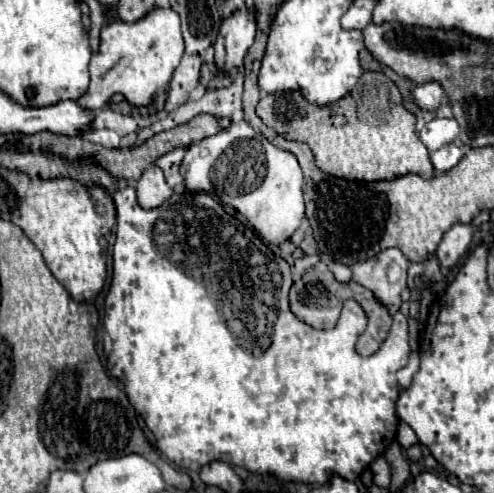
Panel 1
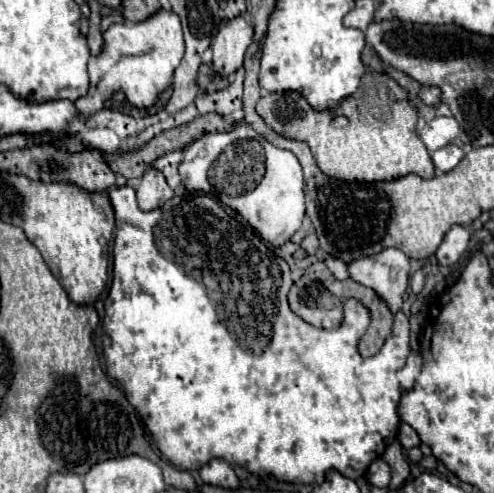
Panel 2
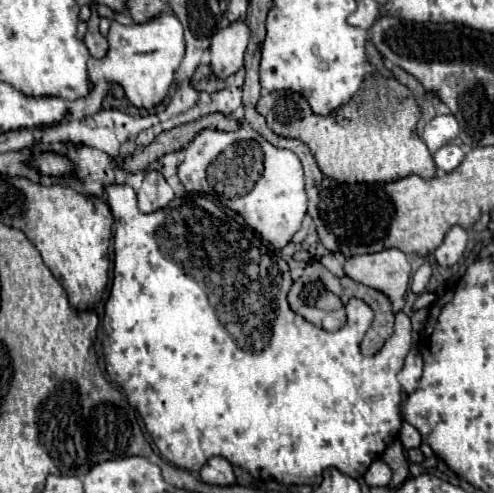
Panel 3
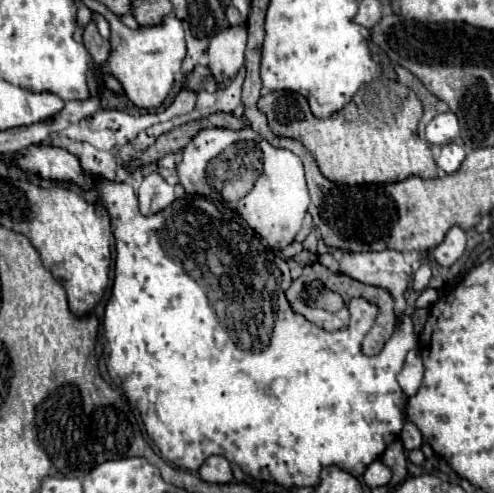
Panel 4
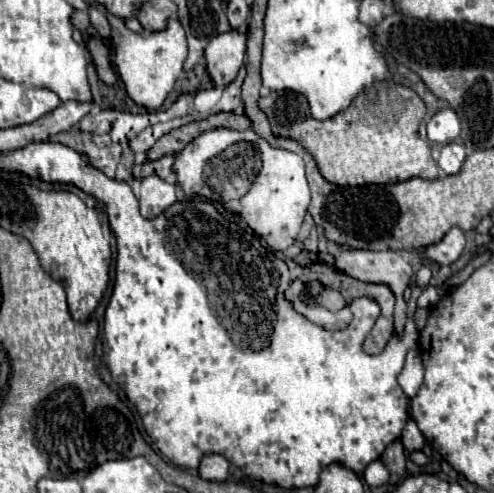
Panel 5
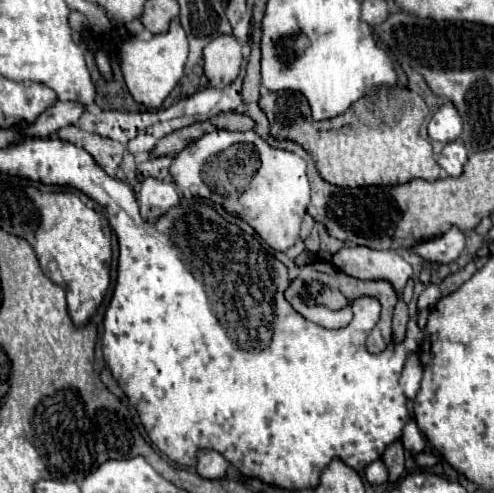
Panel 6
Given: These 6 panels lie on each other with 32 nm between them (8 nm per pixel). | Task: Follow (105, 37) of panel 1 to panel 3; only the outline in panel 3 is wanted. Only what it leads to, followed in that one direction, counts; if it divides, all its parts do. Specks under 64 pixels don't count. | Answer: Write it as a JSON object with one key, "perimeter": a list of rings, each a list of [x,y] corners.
{"perimeter":[[[160,14],[156,20],[150,20],[146,24],[134,24],[134,26],[124,26],[120,22],[110,24],[108,32],[108,44],[110,50],[106,58],[88,60],[88,72],[94,82],[94,90],[80,100],[68,102],[68,112],[62,118],[62,124],[68,124],[72,120],[82,120],[90,114],[96,114],[102,106],[102,98],[110,90],[112,82],[118,82],[128,100],[136,108],[154,108],[158,106],[164,96],[168,94],[174,74],[184,58],[184,36],[182,36],[182,24],[174,14]]]}

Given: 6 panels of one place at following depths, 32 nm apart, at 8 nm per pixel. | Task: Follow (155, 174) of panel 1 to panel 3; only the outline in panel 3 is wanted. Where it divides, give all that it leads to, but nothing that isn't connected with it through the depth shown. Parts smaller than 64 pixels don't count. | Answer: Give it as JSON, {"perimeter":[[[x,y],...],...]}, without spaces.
{"perimeter":[[[148,172],[144,176],[144,182],[138,190],[138,206],[140,212],[150,214],[160,208],[164,208],[174,198],[174,190],[168,186],[164,176],[160,172]]]}

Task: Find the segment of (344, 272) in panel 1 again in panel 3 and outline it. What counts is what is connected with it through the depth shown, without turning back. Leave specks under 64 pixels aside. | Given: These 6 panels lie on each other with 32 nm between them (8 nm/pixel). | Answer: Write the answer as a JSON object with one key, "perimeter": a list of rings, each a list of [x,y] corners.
{"perimeter":[[[326,254],[326,256],[322,256],[320,258],[320,262],[332,272],[332,274],[336,274],[336,276],[344,276],[344,270],[342,270],[342,262],[334,256],[334,254]]]}

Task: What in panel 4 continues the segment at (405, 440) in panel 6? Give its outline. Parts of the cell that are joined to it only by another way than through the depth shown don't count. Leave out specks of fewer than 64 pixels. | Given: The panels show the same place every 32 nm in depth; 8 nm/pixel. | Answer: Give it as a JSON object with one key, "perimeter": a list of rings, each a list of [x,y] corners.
{"perimeter":[[[412,422],[404,424],[404,432],[400,434],[400,438],[402,438],[402,444],[406,450],[416,450],[422,446],[422,434]]]}

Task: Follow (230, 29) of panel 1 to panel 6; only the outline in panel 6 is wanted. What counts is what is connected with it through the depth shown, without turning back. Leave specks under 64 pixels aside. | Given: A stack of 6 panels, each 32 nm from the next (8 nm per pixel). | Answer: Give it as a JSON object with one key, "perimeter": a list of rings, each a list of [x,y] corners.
{"perimeter":[[[218,36],[204,48],[204,74],[208,78],[208,88],[230,86],[242,64],[240,44],[234,36]]]}

